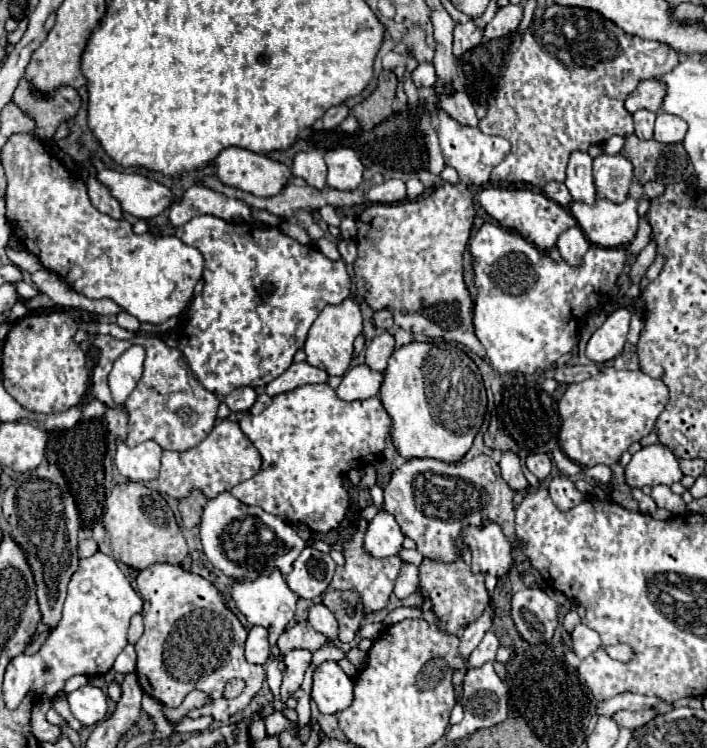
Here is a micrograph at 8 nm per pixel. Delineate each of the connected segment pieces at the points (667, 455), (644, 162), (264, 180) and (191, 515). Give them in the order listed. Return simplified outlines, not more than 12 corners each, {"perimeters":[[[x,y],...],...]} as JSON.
{"perimeters":[[[656,443],[626,465],[630,487],[682,479],[674,453]],[[626,135],[626,157],[644,185],[680,183],[688,155]],[[228,147],[216,157],[224,185],[274,197],[294,177],[266,155]],[[200,489],[178,499],[184,527],[196,527],[206,503]]]}

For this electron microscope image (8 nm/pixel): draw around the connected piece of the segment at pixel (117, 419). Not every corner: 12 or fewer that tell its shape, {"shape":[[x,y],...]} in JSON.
{"shape":[[124,405],[106,409],[108,429],[122,441],[128,437]]}

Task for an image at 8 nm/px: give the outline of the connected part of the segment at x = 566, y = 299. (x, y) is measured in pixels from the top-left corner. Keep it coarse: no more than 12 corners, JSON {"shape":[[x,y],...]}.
{"shape":[[516,231],[470,239],[476,337],[498,373],[574,349],[628,259],[554,261]]}

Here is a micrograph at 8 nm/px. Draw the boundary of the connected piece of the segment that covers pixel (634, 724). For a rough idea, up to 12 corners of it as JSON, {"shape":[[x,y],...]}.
{"shape":[[656,709],[618,711],[614,721],[630,731],[658,715]]}

